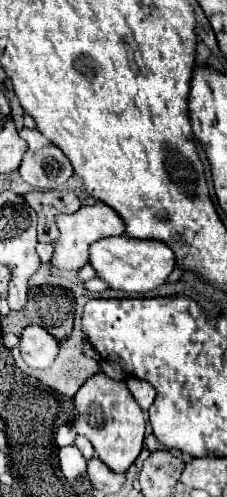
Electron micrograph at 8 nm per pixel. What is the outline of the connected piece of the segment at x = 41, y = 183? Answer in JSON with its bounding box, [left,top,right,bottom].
[18,129,72,191]

